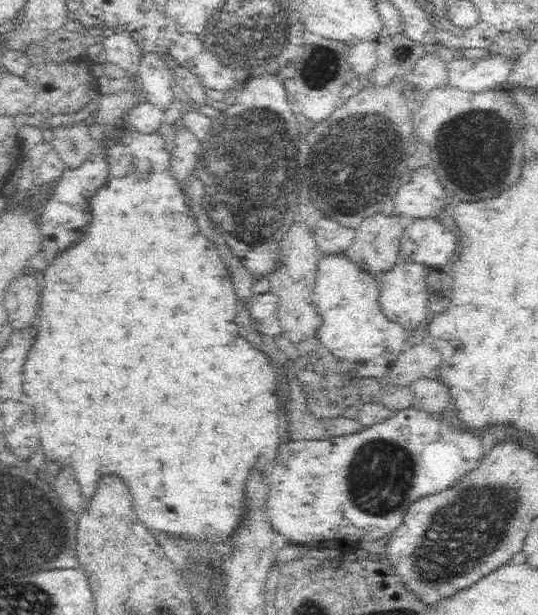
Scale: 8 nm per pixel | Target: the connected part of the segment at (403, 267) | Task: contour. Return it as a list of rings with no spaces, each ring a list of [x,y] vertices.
[[[401,259],[397,260],[388,270],[378,274],[380,278],[380,306],[382,306],[382,312],[388,318],[400,322],[404,328],[412,328],[412,326],[418,326],[420,322],[424,322],[426,316],[428,316],[428,300],[431,298],[430,288],[428,288],[428,274],[433,269],[437,268],[432,268],[432,265]]]

